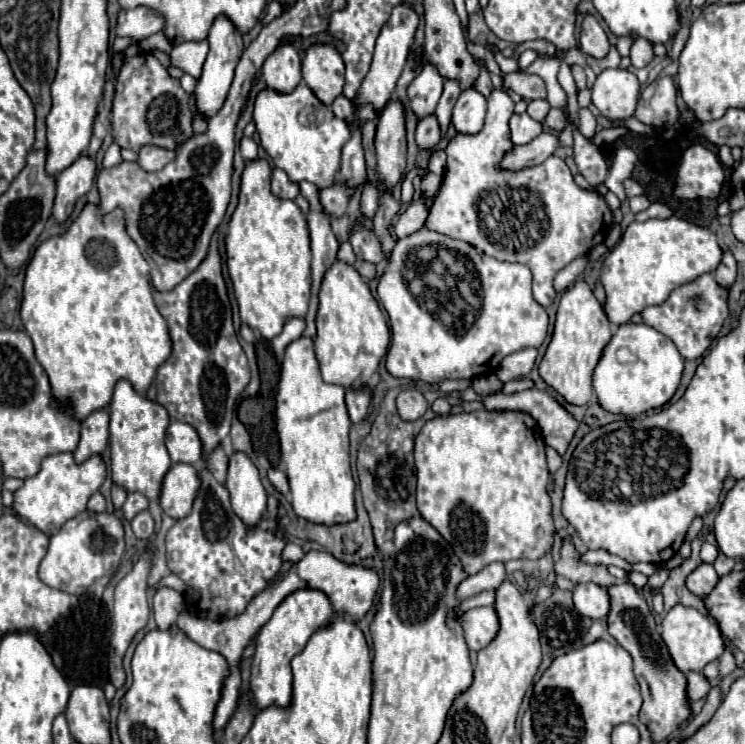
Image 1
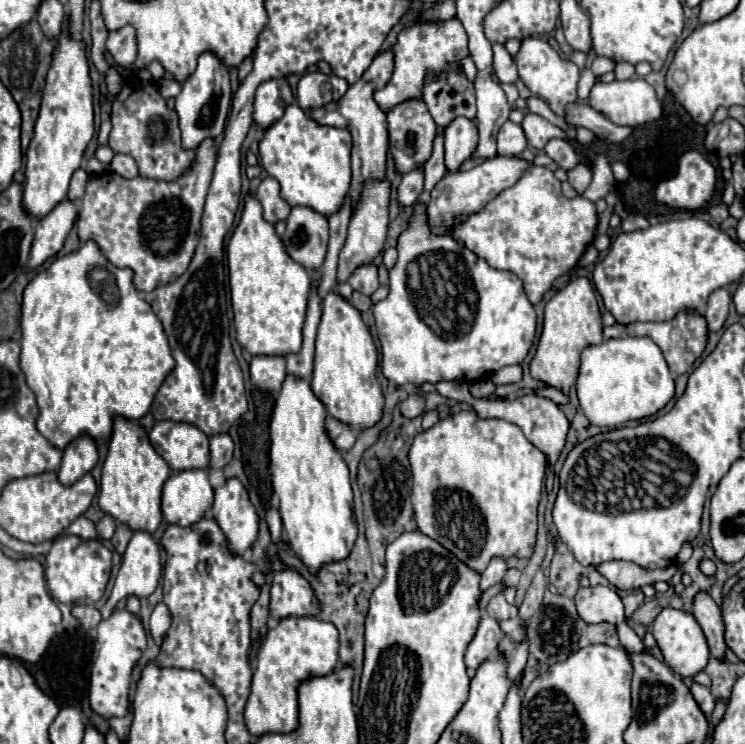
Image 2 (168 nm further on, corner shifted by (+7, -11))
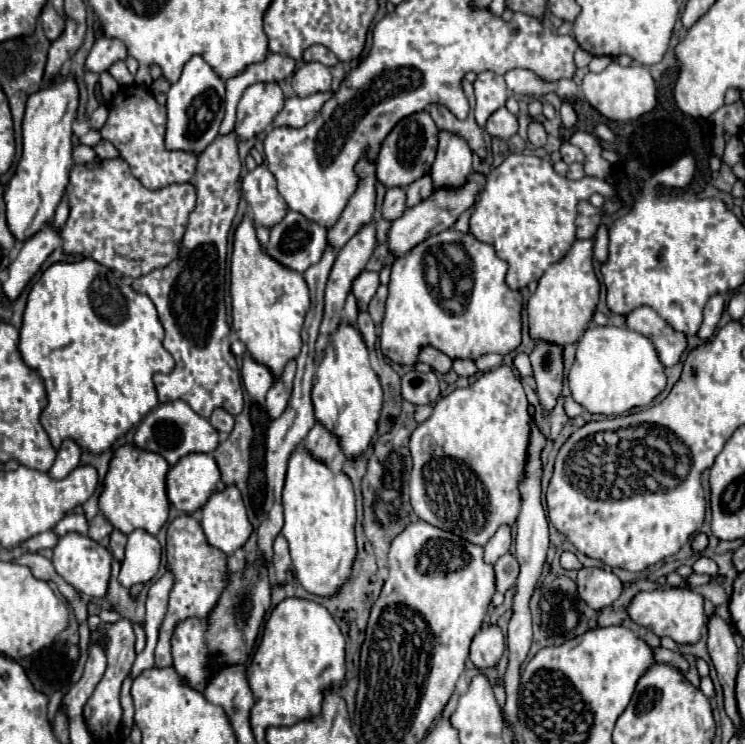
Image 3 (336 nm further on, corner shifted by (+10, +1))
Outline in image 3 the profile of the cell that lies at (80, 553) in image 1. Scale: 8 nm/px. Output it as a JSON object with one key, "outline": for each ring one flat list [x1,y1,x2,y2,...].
{"outline":[[68,532,64,536,58,538,58,544,54,546,54,556,52,556,52,564,56,568,56,572,70,584,74,586,80,594,86,596,94,596,100,598,106,594,108,588,108,580,110,580,110,562,112,562,112,554,100,546,96,540,78,534,78,532]]}

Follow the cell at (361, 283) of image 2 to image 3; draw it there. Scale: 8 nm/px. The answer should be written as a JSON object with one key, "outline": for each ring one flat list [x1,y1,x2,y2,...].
{"outline":[[364,270,364,272,360,272,360,276,356,276,356,280,352,282,352,292,354,292,356,300,358,300,358,308,360,310,368,308,368,302,376,294,378,286,380,286,378,272]]}

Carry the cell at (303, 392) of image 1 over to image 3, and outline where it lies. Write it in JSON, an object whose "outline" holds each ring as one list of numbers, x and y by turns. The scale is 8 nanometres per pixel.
{"outline":[[294,450,288,460,282,506,282,534,288,540,298,582,312,594,332,596,340,588,340,584,348,580,356,556,356,508,350,478,344,472,332,472,308,450]]}

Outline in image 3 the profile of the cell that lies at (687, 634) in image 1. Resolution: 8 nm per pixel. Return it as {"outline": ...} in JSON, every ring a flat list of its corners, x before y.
{"outline":[[666,588,666,590,654,590,654,592,640,592,630,608,628,614,634,622,642,624,644,628,650,628,656,636,670,636,676,644,696,644,702,638,702,630,706,626,706,614,702,606,704,598,692,590,684,588]]}

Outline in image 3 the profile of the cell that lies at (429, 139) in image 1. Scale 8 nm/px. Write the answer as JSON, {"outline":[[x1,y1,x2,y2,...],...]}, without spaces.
{"outline":[[398,186,388,188,386,198,384,198,384,204,382,204,384,218,396,220,396,218,402,216,404,208,406,208,406,190,404,188,398,188]]}

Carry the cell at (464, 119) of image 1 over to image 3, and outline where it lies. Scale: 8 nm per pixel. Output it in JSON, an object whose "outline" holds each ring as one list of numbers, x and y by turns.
{"outline":[[440,130,438,154,432,164,434,188,460,186,472,172,472,150,468,142,452,132]]}

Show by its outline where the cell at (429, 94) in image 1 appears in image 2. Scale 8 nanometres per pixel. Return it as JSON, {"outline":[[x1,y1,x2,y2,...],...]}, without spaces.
{"outline":[[409,100,395,106,387,114,387,132,389,132,389,148,395,162,395,170,399,174,413,172,415,168,423,168,433,152,433,140,437,136,437,124,431,120,423,100]]}

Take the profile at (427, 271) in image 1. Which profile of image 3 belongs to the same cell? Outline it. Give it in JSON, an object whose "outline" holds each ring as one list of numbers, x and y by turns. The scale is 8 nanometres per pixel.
{"outline":[[444,230,416,244,404,256,398,256,392,264,388,298,384,318,380,326,380,348,386,358,394,364,414,366,422,348,432,346,444,352,448,358,470,358,478,360,484,354,510,354,520,346,522,334,522,294,510,290,506,284,508,264,500,260,492,246,476,240,472,234,458,230]]}

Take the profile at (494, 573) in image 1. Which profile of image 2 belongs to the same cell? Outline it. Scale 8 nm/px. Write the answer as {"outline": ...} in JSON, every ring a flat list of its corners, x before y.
{"outline":[[495,556,495,560,491,560,491,564,487,566,487,570,483,572,481,588,483,588,483,590,487,590,489,586,493,586,493,584,501,582,501,578,503,578,503,574,505,574,505,572,507,572,507,560,503,560,503,558]]}

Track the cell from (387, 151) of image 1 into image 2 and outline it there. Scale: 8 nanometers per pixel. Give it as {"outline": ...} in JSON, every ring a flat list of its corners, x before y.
{"outline":[[385,180,367,182,363,190,363,198,355,208,355,214,351,216,347,242,339,254,337,282,347,282,351,278,351,272,355,272,355,268,363,264,371,264,383,252,383,244,387,238,387,224,389,224,389,184]]}

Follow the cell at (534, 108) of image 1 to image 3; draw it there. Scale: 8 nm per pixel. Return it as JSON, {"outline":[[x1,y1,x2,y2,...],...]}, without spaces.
{"outline":[[530,122,528,126,528,140,538,148,538,146,544,146,546,144,546,130,540,122]]}

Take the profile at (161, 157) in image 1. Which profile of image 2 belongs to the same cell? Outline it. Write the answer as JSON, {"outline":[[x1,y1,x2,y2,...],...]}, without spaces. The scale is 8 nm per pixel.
{"outline":[[115,154,113,160,109,162,109,168,113,172,117,172,119,176,123,176,123,178,135,178,135,176,139,176,135,160,131,156,127,156,127,154]]}

